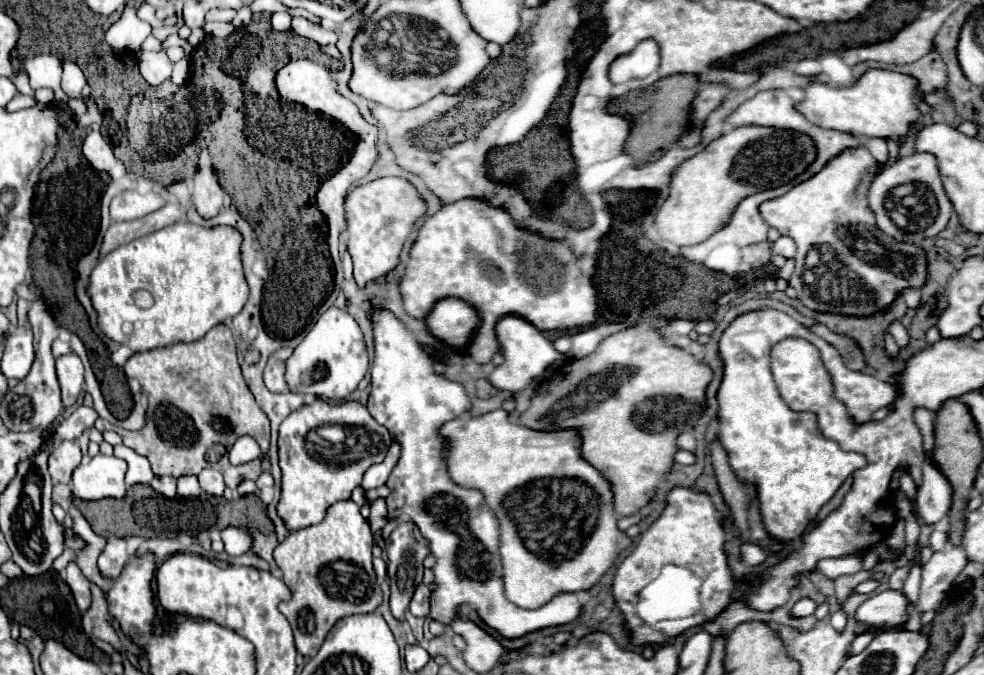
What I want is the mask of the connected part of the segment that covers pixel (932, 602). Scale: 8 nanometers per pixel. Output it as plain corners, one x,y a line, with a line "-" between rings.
961,546
948,547
944,551
934,553
930,557
930,561
922,567
922,583
920,583
920,597
918,597
918,601
916,603
908,603
908,617
910,619
900,623
900,625
896,625
896,627
882,627
882,629
878,629
878,627
858,627
856,635
862,635
866,631
872,631
874,635
880,635
884,631
922,631
922,627
924,627
922,615
928,613
928,611
936,611
940,607
940,601
944,599
946,591
952,587
952,583
955,582
967,563
966,553

